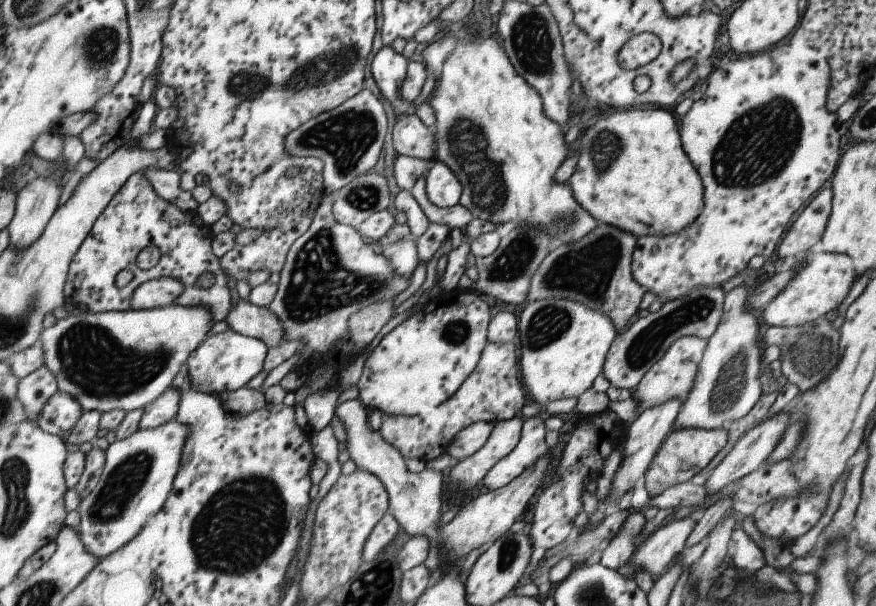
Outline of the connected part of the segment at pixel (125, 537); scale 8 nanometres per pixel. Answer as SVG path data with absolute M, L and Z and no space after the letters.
M171 419L153 428L138 428L133 434L108 444L101 476L89 494L80 500L76 508L80 518L76 528L77 533L85 550L94 554L98 558L98 562L104 556L115 552L126 542L129 542L143 528L149 518L161 510L177 474L187 435L188 426Z

